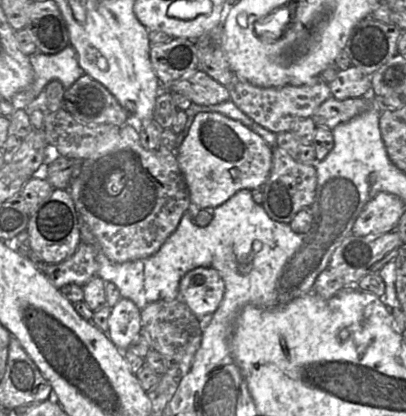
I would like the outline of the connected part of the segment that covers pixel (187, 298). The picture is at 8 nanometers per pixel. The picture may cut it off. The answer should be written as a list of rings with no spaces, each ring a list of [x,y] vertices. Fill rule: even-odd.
[[[197,267],[182,277],[179,291],[180,299],[199,320],[209,320],[220,306],[225,284],[216,269]]]

